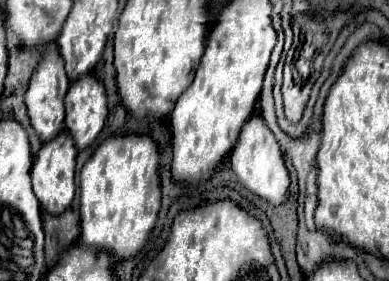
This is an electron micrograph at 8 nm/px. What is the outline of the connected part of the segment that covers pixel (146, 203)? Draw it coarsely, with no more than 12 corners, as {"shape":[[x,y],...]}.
{"shape":[[108,138],[80,172],[80,238],[126,260],[160,212],[158,146]]}

